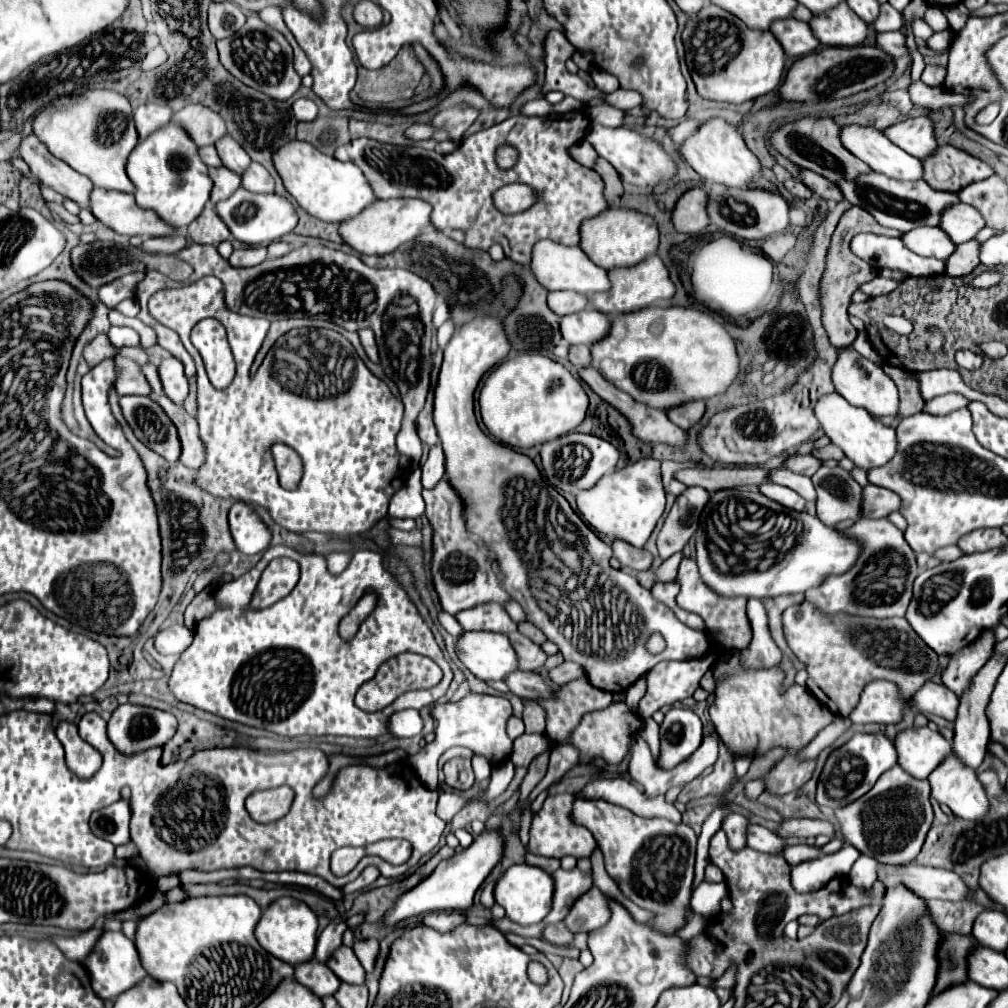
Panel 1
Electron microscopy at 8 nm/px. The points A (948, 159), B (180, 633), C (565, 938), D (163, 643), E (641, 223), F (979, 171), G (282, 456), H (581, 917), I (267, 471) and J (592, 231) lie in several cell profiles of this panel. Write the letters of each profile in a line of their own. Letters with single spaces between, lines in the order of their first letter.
A F
B D
C
E J
G
H
I

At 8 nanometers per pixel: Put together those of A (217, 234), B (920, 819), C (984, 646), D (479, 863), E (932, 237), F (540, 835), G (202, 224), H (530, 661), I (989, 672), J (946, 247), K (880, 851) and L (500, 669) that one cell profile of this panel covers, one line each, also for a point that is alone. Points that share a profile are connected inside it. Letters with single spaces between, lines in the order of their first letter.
A G
B K
C
D
E J
F
H
I
L

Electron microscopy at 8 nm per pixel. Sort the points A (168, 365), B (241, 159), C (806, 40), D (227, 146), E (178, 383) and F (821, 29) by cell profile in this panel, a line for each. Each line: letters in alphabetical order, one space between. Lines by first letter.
A E
B D
C
F

